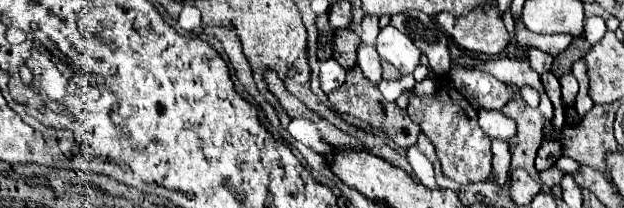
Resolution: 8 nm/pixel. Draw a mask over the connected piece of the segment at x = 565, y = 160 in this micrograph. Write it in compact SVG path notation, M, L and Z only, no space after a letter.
M567 156L560 157L554 165L559 171L563 171L563 173L575 173L579 169L579 163Z

